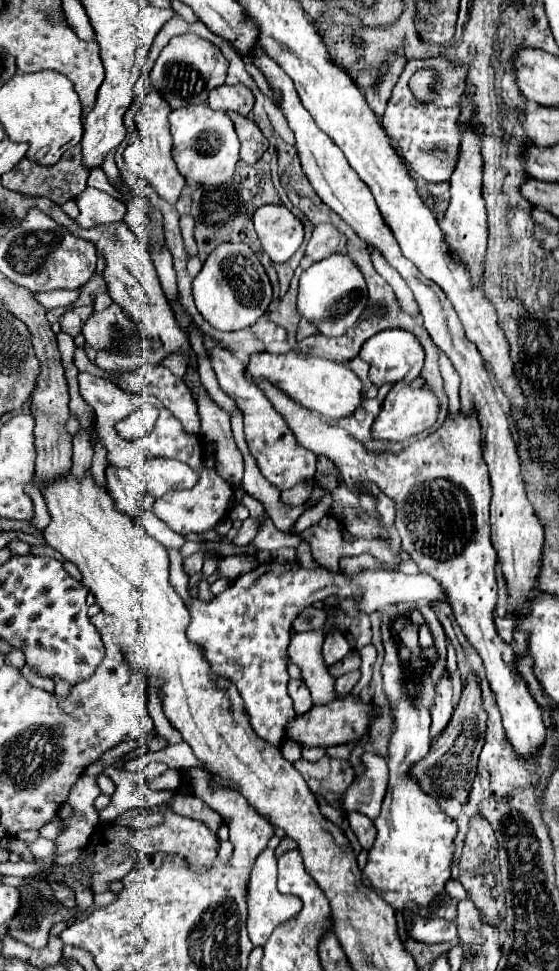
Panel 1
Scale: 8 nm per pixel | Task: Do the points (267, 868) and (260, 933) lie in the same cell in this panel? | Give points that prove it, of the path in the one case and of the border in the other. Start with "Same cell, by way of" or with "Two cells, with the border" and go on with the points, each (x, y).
Same cell, by way of (264, 901)

